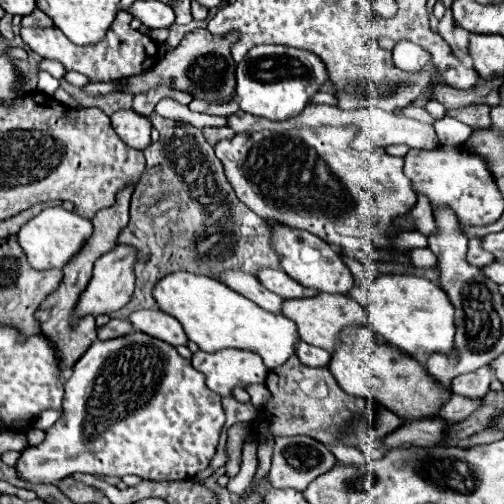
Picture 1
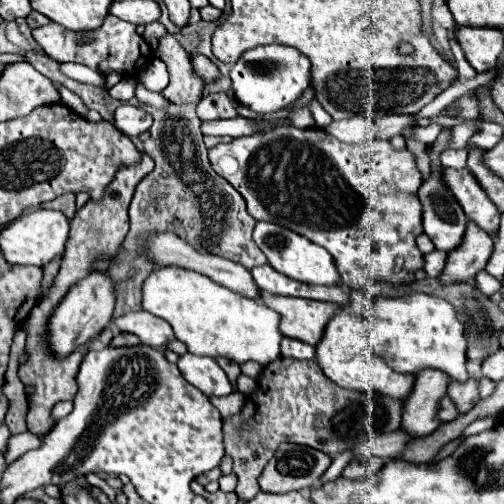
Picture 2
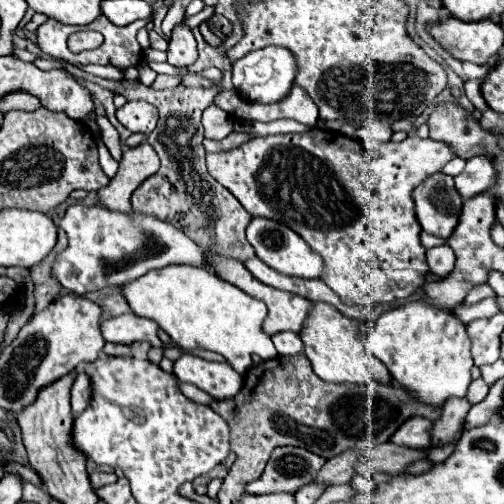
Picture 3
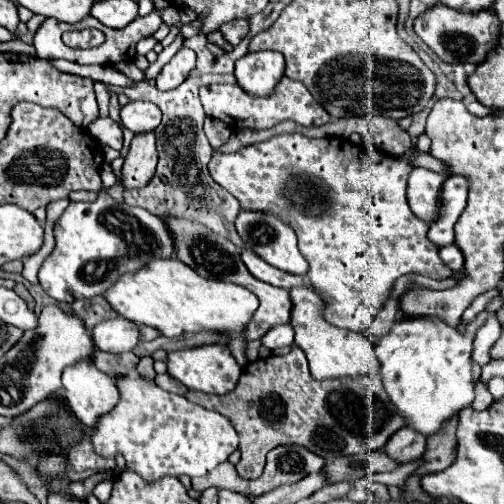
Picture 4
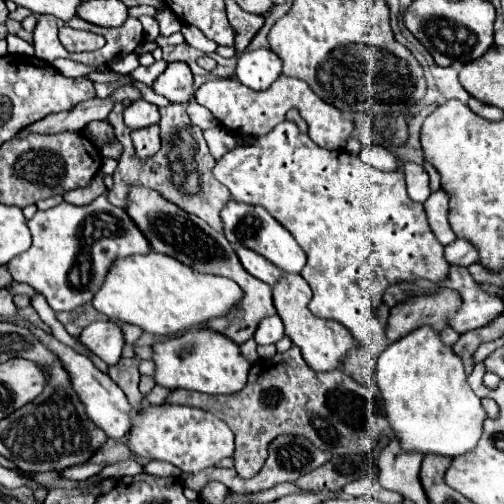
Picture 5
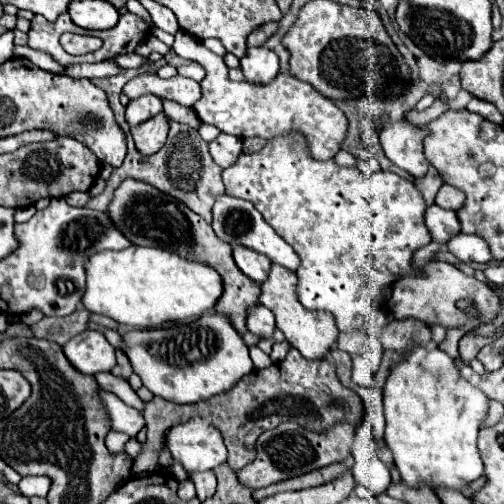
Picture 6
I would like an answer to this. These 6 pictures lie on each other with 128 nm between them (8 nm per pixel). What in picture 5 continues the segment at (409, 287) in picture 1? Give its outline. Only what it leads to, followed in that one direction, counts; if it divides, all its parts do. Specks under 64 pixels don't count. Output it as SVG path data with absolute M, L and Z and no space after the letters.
M416 328L386 346L386 350L378 358L378 388L386 402L386 416L392 426L392 434L400 440L404 450L418 450L422 454L434 452L454 458L470 452L476 446L476 440L482 434L482 422L486 418L486 412L482 410L480 398L466 382L462 358L454 352L452 346L446 346L442 342L440 332L436 332L434 328Z

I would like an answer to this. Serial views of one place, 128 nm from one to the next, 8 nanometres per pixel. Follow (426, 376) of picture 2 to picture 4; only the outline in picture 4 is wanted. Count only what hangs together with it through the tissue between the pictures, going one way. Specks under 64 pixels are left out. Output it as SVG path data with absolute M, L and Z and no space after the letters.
M408 426L400 428L400 432L396 432L384 446L388 456L392 456L400 464L420 458L424 454L424 448L426 448L426 438L420 436L420 432L412 432L412 428Z

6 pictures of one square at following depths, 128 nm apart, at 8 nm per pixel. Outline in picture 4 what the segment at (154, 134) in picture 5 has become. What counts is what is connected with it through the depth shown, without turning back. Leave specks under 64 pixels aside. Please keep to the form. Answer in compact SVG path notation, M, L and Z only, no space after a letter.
M152 132L136 134L122 166L122 186L124 190L136 190L148 184L154 176L158 164L156 140Z

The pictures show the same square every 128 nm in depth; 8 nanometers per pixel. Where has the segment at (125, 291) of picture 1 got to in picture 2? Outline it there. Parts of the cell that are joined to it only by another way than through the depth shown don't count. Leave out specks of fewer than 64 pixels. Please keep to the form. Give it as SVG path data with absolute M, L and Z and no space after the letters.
M92 272L86 280L72 286L48 322L52 352L58 356L66 356L80 344L88 342L92 336L98 336L98 332L104 330L106 324L112 320L112 312L116 306L114 294L116 292L112 292L112 278L108 272Z

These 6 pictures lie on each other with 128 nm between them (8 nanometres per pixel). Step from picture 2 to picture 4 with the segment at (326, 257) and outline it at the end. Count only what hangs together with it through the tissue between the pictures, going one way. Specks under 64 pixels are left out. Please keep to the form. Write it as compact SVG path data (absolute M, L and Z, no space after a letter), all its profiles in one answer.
M242 210L238 220L236 220L236 230L238 230L240 238L248 244L248 248L254 250L268 264L272 264L272 266L276 266L276 268L280 268L284 272L290 272L290 274L304 276L308 272L308 262L304 260L304 256L298 250L296 234L282 220L278 220L278 218L270 216L270 214L264 214L264 212L244 212Z

